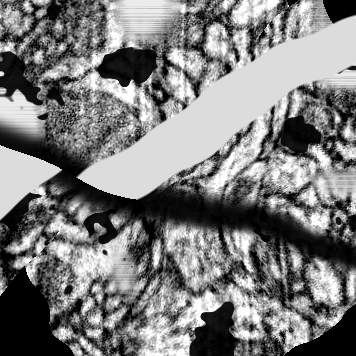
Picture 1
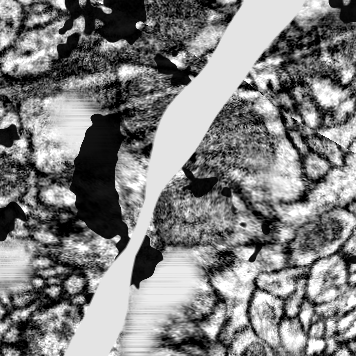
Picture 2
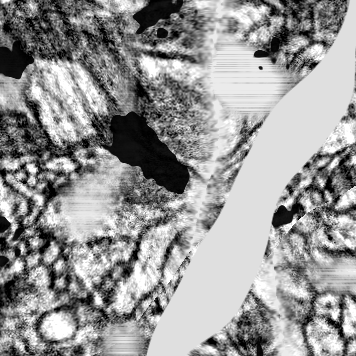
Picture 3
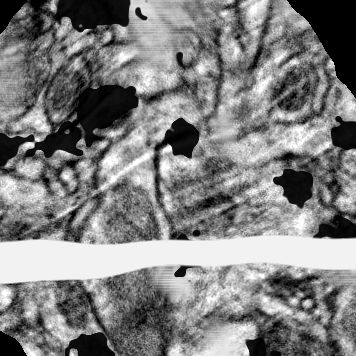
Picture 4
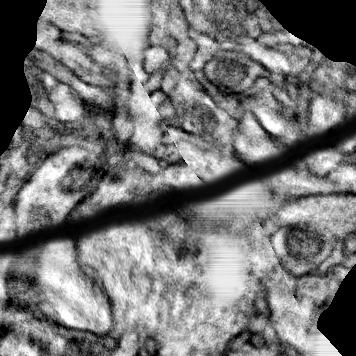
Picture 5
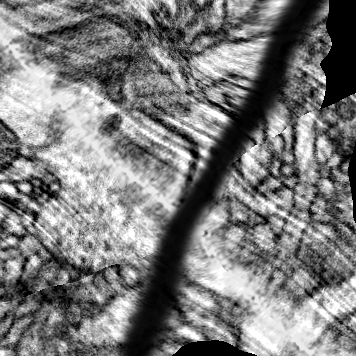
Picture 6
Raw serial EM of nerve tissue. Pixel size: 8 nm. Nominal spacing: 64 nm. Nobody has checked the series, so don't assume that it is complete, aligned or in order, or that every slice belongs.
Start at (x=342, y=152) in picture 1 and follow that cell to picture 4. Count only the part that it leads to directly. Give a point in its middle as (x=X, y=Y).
(x=110, y=61)

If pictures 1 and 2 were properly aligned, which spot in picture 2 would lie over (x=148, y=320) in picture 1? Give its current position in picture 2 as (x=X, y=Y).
(x=53, y=318)

